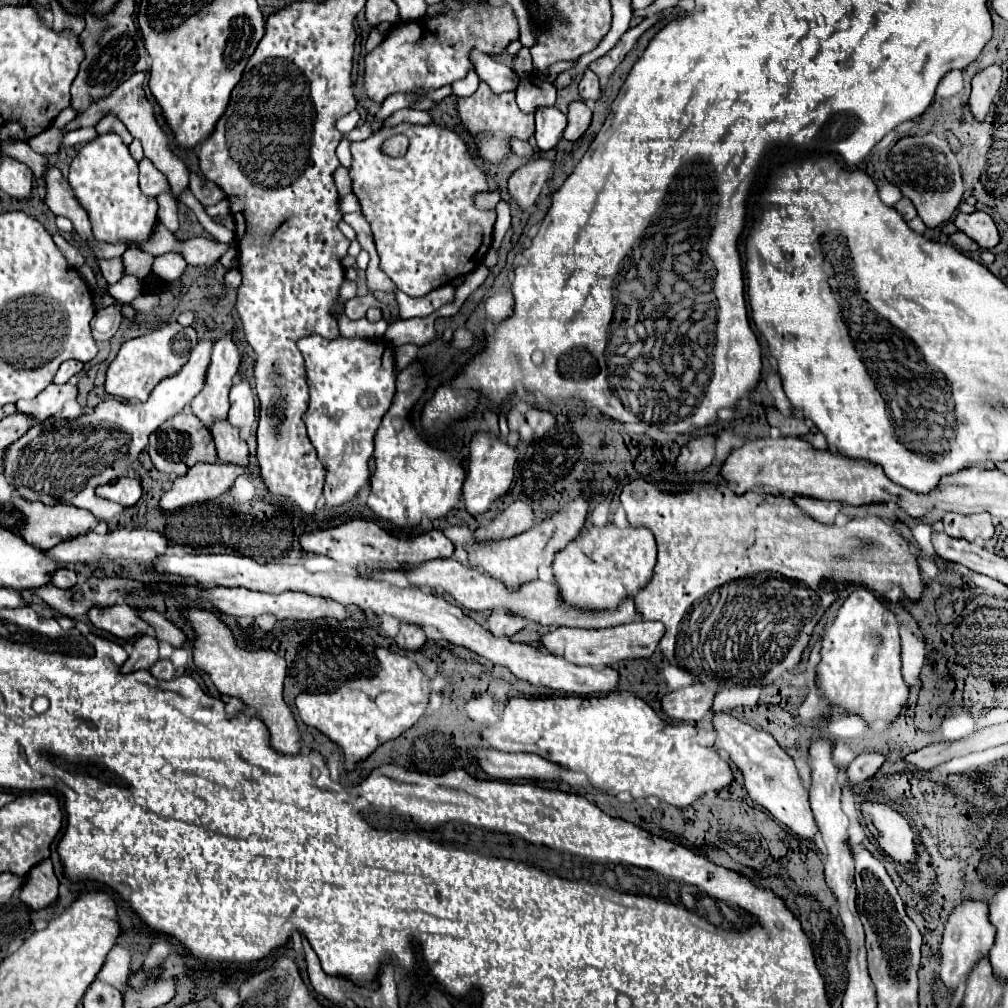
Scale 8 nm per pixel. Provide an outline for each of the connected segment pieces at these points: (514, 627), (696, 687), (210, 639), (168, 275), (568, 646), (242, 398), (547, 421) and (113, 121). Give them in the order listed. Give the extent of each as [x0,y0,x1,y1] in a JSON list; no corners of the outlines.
[[488,611,526,637],[662,683,718,721],[182,607,302,755],[152,251,186,283],[538,621,664,667],[228,383,254,429],[526,409,556,437],[96,117,132,145]]

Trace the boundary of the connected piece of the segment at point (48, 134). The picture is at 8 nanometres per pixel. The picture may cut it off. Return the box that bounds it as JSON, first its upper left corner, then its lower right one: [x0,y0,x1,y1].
[28,129,64,153]

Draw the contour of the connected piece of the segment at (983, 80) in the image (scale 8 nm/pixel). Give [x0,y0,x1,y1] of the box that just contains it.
[968,65,1002,121]

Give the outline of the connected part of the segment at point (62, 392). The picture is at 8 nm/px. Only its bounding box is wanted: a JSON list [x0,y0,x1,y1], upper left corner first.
[16,381,78,421]

